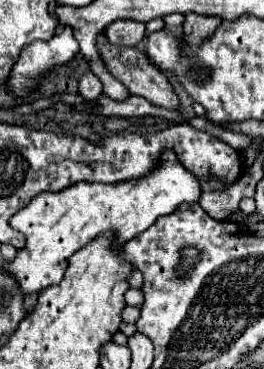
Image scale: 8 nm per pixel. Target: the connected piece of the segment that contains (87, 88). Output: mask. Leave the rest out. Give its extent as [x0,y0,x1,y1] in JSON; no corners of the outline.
[79,74,101,100]

